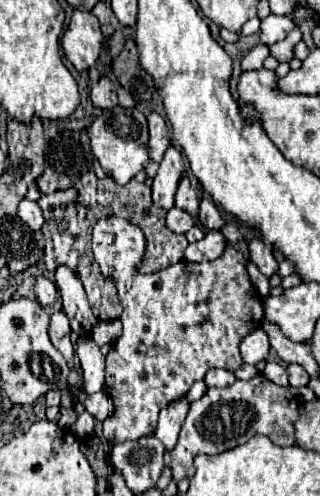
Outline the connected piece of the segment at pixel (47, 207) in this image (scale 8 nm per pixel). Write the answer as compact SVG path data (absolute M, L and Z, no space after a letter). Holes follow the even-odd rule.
M91 171L91 173L83 175L75 187L71 187L67 191L55 191L55 193L41 195L41 199L37 203L39 203L45 219L41 231L45 238L43 250L47 270L55 272L59 265L67 265L69 269L73 269L79 275L79 279L87 291L89 303L93 307L93 313L99 321L117 319L119 311L123 311L121 299L115 291L115 283L109 277L99 275L99 269L93 265L91 227L101 217L107 217L107 215L125 217L143 229L143 233L147 237L147 249L145 249L141 267L145 273L153 273L153 271L159 271L173 263L183 261L183 251L189 245L185 235L177 235L167 229L165 211L153 205L151 189L145 183L139 183L135 179L131 179L127 185L117 185L113 177L97 179L95 173ZM155 239L157 239L157 247L155 247Z

